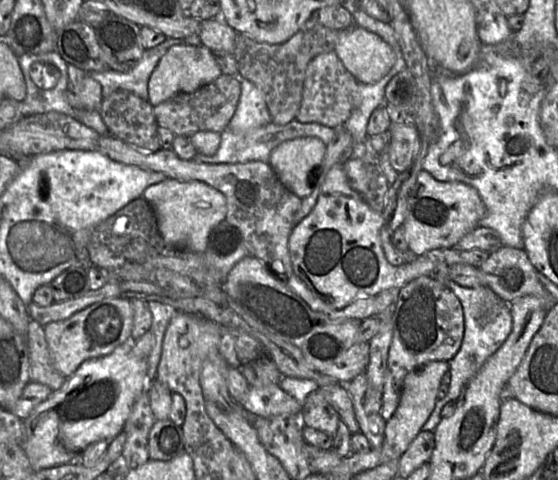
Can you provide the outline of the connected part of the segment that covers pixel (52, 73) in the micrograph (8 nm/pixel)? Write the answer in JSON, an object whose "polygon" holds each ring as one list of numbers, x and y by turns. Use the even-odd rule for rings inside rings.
{"polygon":[[58,51,44,54,23,54,18,56,18,60,26,83,26,97,23,101,32,109,32,114,50,111,59,112,75,118,100,135,109,134,99,110,74,109,67,101,68,63,61,57]]}

